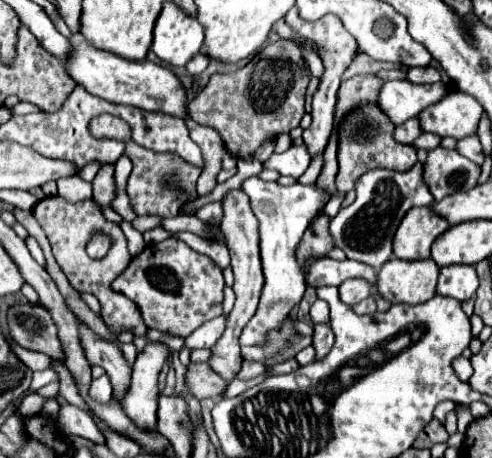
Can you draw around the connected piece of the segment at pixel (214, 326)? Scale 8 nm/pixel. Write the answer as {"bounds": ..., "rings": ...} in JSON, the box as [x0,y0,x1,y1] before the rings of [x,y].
{"bounds":[184,317,226,349],"rings":[[[216,317],[212,321],[200,325],[194,333],[190,333],[184,339],[184,347],[188,347],[188,349],[210,349],[220,339],[220,333],[224,333],[224,325],[226,325],[224,317]]]}

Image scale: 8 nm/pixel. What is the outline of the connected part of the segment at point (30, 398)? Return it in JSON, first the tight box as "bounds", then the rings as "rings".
{"bounds":[16,393,47,419],"rings":[[[38,393],[27,395],[17,409],[16,415],[18,415],[20,419],[24,419],[25,417],[39,413],[46,399],[47,398],[40,396]]]}

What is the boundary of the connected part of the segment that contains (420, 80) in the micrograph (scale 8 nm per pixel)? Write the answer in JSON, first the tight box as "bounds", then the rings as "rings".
{"bounds":[406,67,440,85],"rings":[[[414,67],[414,69],[408,69],[406,79],[416,85],[432,85],[440,81],[440,73],[434,67]]]}

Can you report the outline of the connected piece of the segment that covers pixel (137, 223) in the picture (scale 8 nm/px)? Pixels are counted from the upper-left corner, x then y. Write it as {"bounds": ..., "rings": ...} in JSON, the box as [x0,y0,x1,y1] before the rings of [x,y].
{"bounds":[130,217,160,233],"rings":[[[136,217],[132,223],[130,223],[136,231],[144,233],[144,231],[150,231],[154,227],[160,225],[160,217]]]}

